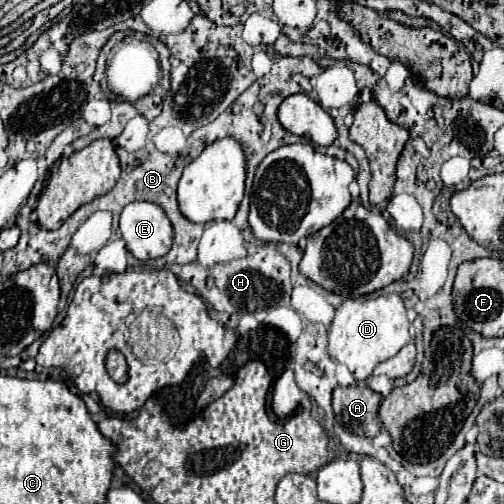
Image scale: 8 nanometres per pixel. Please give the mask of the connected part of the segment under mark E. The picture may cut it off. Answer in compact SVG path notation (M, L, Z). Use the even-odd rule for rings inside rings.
M136 201L124 207L120 215L120 233L122 239L126 241L126 249L136 257L136 259L156 259L168 253L172 245L172 223L164 215L164 209L152 201Z

